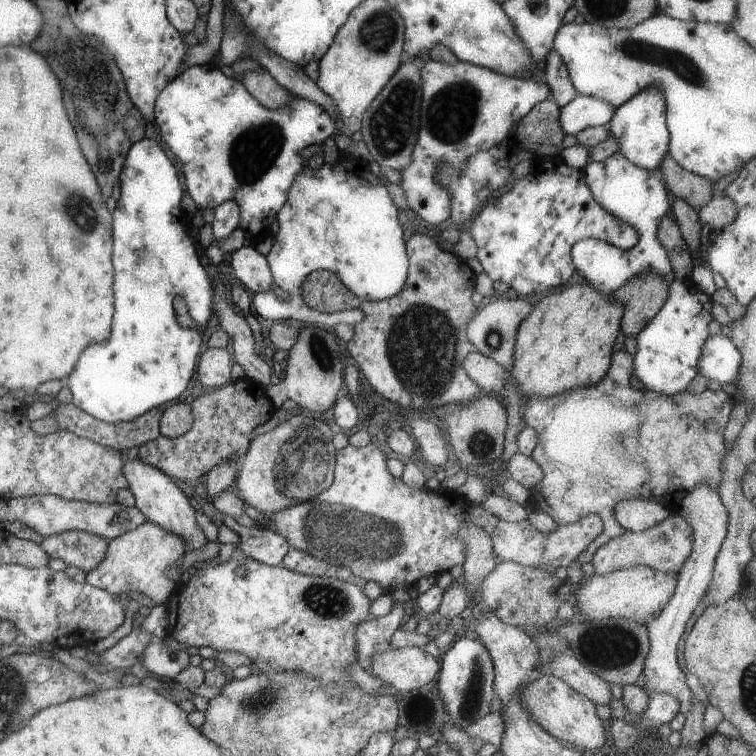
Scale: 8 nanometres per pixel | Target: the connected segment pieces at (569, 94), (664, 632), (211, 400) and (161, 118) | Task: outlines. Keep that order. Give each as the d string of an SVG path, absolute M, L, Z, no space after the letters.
M549 50L545 60L545 82L551 90L551 97L561 108L568 104L576 95L577 90L571 83L566 65L557 50Z
M706 483L699 484L682 496L677 506L681 515L693 528L693 549L679 570L679 581L670 602L653 621L646 624L650 646L643 668L645 676L643 688L649 694L649 698L656 693L666 693L676 697L681 702L679 712L686 715L692 708L693 694L686 682L686 672L680 668L678 662L678 642L680 636L684 634L686 622L690 620L692 612L701 602L702 595L707 591L712 580L715 558L727 533L729 512L719 493L708 487Z
M244 377L197 397L191 409L193 423L186 434L173 439L160 435L143 442L138 448L137 456L143 463L176 480L198 480L224 459L240 460L250 446L254 428L270 420L276 407L270 401L264 384Z
M214 64L208 65L193 65L186 68L178 76L175 76L164 88L162 92L158 93L155 100L155 116L154 124L160 128L159 134L161 135L162 144L171 148L182 162L184 171L184 180L186 180L186 190L189 192L192 200L197 204L199 209L215 208L216 205L228 200L234 199L241 208L241 221L239 226L245 230L245 235L248 242L255 244L261 242L267 236L273 235L276 227L276 218L279 208L286 202L290 185L294 177L300 172L307 164L306 160L300 158L300 152L303 148L308 148L312 144L321 144L330 136L334 136L334 128L336 128L335 120L322 108L314 102L306 99L300 99L293 96L293 100L286 106L278 111L271 111L269 108L262 106L258 100L248 92L248 89L242 84L242 81L231 79L224 75L220 69Z

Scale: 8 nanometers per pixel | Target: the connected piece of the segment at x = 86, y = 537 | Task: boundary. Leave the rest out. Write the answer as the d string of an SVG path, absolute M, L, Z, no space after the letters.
M71 530L48 535L41 545L51 559L62 559L87 573L102 562L108 543L109 540L101 536Z

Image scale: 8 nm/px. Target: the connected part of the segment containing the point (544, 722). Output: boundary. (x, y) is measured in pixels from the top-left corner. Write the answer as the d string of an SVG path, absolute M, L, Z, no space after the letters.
M548 671L521 692L521 701L534 720L561 742L570 742L580 750L590 749L593 752L610 742L608 722L598 717L596 703Z

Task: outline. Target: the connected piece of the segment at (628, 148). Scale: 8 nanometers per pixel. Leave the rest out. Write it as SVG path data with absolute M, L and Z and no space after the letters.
M657 87L635 94L615 110L614 116L605 125L622 155L632 164L660 175L663 158L669 154L671 136L666 125L666 101Z

